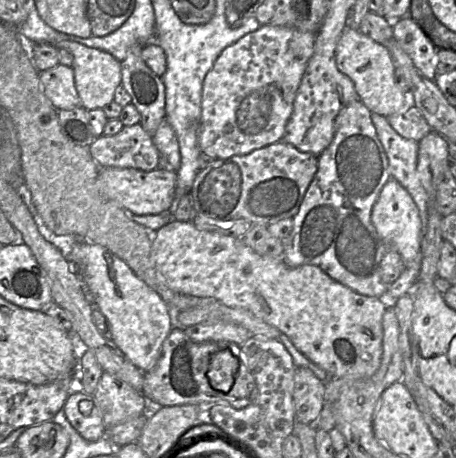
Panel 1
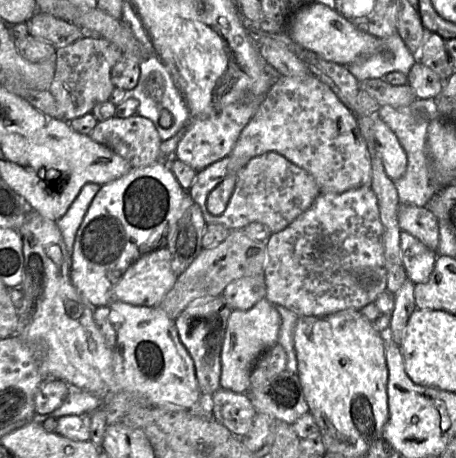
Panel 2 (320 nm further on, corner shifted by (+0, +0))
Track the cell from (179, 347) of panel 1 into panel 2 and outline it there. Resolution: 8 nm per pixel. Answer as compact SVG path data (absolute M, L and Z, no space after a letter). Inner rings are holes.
M219 295L191 302L174 320L180 340L193 359L196 378L202 395L212 397L221 388L221 351L228 319L232 311L223 296Z

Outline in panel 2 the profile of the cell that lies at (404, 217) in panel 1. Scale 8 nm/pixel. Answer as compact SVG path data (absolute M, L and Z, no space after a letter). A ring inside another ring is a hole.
M374 117L373 131L385 173L393 181L400 179L407 168L404 149L393 131L379 117Z

